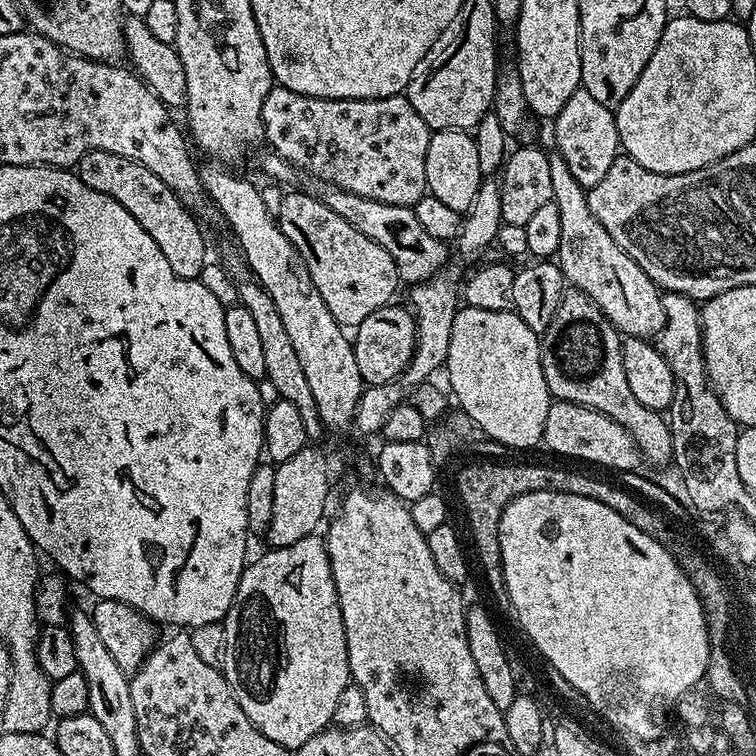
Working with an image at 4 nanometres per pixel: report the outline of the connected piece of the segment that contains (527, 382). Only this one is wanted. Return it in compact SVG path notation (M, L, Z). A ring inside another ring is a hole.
M467 306L461 307L456 313L454 318L454 330L450 330L450 350L448 351L448 363L446 365L446 373L448 372L448 384L447 387L450 389L452 387L451 395L454 397L456 395L456 400L458 403L459 411L464 412L466 415L469 415L470 418L474 420L484 431L485 437L489 440L496 440L500 444L504 445L505 449L512 450L512 448L532 448L535 444L539 445L544 438L544 427L546 426L546 414L550 410L550 406L554 403L552 395L548 393L548 387L546 386L546 374L542 374L542 362L540 361L540 336L534 330L530 330L530 326L526 326L526 322L522 322L522 318L516 313L515 310L509 310L507 312L499 312L498 310L478 310L477 308L470 308Z

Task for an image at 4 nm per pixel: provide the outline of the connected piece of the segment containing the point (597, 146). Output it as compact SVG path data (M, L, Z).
M581 87L574 94L570 94L566 106L562 106L560 113L555 116L554 124L556 124L555 151L566 162L570 174L574 174L574 178L585 190L598 186L606 170L610 170L610 165L622 152L615 111L602 106L602 102L597 102L584 87Z

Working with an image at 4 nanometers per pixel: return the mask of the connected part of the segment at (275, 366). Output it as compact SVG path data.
M242 256L223 257L222 263L228 269L228 273L236 281L236 294L239 307L250 310L254 318L254 326L258 329L258 339L262 342L262 355L266 358L266 380L278 390L282 400L294 402L294 407L302 414L302 422L306 426L306 434L309 441L316 442L320 435L326 432L324 423L320 420L318 406L314 406L314 393L306 383L306 373L298 362L298 353L294 351L294 345L286 334L286 326L282 326L282 318L278 315L278 309L274 306L274 298L266 294L264 287L255 278L250 278L247 264Z

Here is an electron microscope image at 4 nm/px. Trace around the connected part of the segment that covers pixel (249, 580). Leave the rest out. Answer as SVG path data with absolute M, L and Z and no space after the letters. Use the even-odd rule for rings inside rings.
M313 534L302 538L302 542L294 542L294 546L282 546L281 548L269 547L265 556L260 556L256 561L245 567L242 578L238 582L238 590L234 602L230 606L228 615L222 621L224 628L224 664L222 671L226 682L232 687L234 698L238 706L254 722L254 726L270 742L278 742L278 746L289 750L295 750L306 746L310 738L314 738L318 733L332 724L334 709L338 706L338 698L342 695L342 690L350 683L348 675L348 655L346 654L346 626L342 626L342 610L338 606L338 590L334 586L334 574L330 570L330 558L328 557L328 546L323 539L319 540L319 535Z

